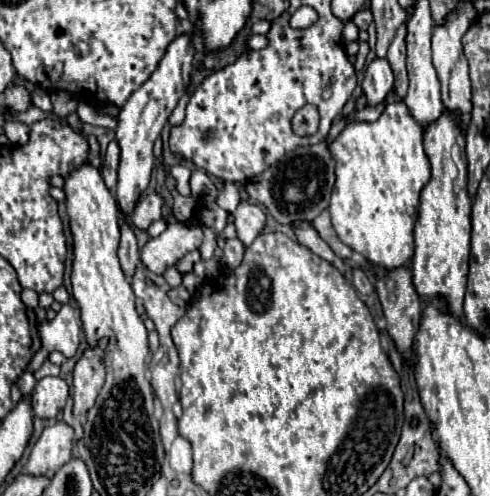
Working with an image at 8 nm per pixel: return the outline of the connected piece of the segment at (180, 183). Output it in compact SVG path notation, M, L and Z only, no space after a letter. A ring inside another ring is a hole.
M176 165L170 168L170 173L176 180L179 193L183 196L190 196L191 190L189 180L191 177L191 171L183 165Z

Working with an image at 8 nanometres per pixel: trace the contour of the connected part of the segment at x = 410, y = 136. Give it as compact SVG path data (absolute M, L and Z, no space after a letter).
M395 93L385 99L385 111L375 123L351 123L329 145L337 167L329 213L337 237L361 253L375 267L391 271L413 257L413 227L417 221L419 191L431 179L423 151L423 131Z

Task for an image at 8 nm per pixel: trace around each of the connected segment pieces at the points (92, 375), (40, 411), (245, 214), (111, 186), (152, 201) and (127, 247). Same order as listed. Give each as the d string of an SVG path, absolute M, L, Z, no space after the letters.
M105 339L99 343L99 347L95 349L87 349L81 357L81 361L77 361L75 369L73 369L73 415L75 417L81 417L85 415L101 387L103 387L103 381L105 381L105 367L103 367L103 361L101 361L101 355L103 355L103 349L105 349Z
M45 377L37 381L31 395L33 413L41 419L53 419L65 407L69 397L69 385L61 377Z
M241 201L233 215L235 215L237 239L247 249L263 233L265 223L267 223L267 215L261 207L257 207L255 203L249 203L249 201Z
M115 141L109 143L103 165L101 165L101 175L105 181L105 187L113 193L115 191L115 183L117 183L117 167L119 167L119 145Z
M149 193L139 201L139 205L133 211L131 223L135 229L147 231L147 227L163 217L163 199L157 193Z
M129 225L121 227L121 245L119 245L119 261L121 261L121 269L125 273L127 279L133 277L137 265L141 263L139 259L139 247L135 241L135 233Z

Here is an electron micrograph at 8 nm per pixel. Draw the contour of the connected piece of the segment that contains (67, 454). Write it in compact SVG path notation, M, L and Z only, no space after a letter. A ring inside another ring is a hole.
M59 421L53 427L47 427L35 447L31 449L29 461L25 465L25 473L31 477L47 477L51 479L59 467L63 467L71 459L73 447L73 429Z

